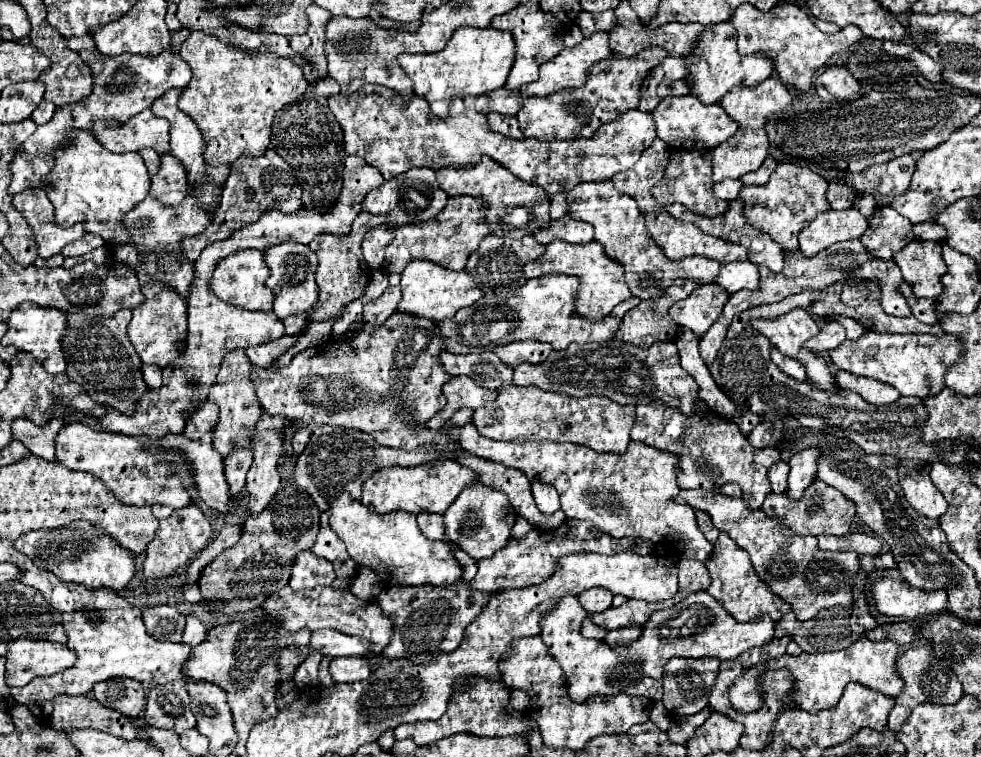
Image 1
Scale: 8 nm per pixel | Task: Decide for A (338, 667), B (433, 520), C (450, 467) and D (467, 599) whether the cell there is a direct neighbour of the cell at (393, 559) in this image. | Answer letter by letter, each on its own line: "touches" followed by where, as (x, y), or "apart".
A: apart
B: touches (422, 532)
C: touches (387, 511)
D: touches (435, 585)

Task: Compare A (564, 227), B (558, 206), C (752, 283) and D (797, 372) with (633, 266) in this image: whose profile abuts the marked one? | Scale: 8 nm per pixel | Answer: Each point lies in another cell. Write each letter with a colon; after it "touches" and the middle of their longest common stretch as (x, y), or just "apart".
A: touches (583, 221)
B: touches (566, 201)
C: touches (718, 274)
D: apart

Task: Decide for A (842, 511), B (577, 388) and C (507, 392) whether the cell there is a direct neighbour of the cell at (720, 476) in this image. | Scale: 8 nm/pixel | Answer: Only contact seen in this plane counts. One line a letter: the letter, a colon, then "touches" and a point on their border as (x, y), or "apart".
A: touches (764, 500)
B: touches (667, 406)
C: touches (632, 424)

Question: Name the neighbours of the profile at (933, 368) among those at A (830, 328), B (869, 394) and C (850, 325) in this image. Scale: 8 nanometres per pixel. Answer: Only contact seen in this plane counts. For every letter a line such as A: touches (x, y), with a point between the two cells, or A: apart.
A: touches (837, 345)
B: touches (872, 379)
C: touches (857, 339)

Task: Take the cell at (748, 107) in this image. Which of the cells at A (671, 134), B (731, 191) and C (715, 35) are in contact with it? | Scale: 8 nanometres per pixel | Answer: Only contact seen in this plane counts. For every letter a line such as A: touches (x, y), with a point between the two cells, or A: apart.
A: touches (732, 119)
B: touches (727, 178)
C: touches (745, 85)

